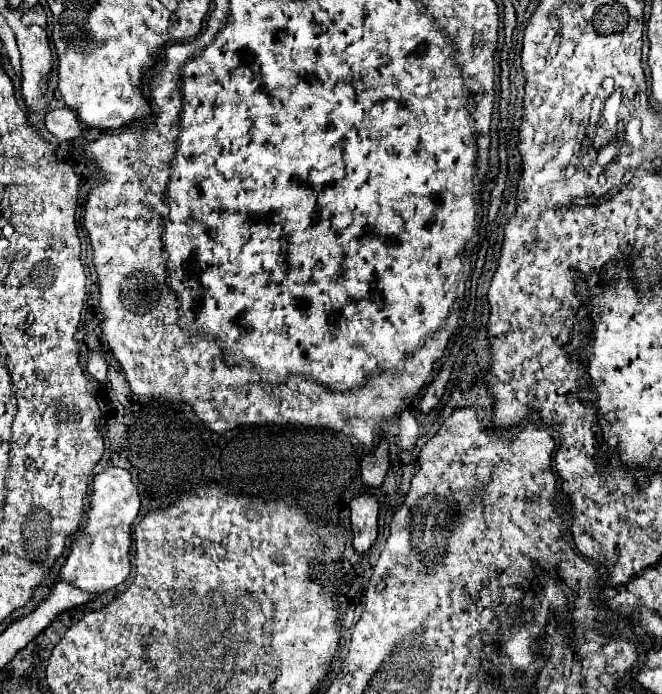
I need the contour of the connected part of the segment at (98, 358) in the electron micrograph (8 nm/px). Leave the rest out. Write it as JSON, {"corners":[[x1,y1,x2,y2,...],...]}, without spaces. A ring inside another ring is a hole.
{"corners":[[100,349,90,351,88,361,86,361,86,371,88,375,92,375,96,381,104,381,106,379,106,371,108,371,108,363,104,359,104,353]]}

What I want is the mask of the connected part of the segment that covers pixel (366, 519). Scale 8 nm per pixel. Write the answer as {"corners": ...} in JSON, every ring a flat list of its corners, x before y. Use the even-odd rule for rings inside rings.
{"corners":[[360,493,350,501,350,521,352,521,352,545,358,553,372,547,378,535,378,499,370,493]]}

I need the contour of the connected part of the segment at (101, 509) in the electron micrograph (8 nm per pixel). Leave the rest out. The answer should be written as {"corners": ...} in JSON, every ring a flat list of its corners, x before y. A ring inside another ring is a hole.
{"corners":[[108,467,106,471,94,475,88,521,80,531,80,537,88,541,74,541,74,545,70,547,70,555,58,573,58,579,86,593,98,593,100,589,104,593,120,585,130,573,130,525,138,517,140,508,141,499,138,497,136,485,132,483,126,469]]}

